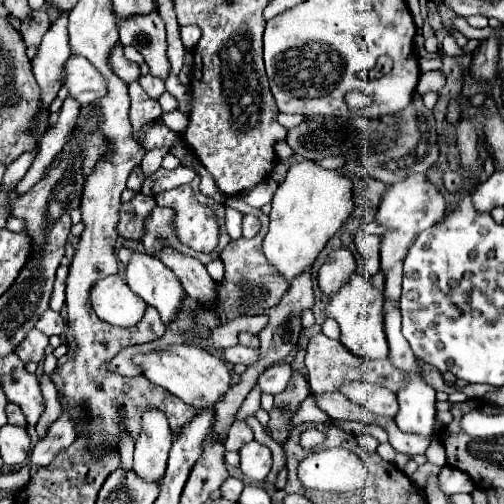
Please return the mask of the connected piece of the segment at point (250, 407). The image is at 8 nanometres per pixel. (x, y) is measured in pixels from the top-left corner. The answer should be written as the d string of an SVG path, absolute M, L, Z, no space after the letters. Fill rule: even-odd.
M257 384L250 391L236 415L236 420L246 421L248 416L255 414L260 408L261 392Z

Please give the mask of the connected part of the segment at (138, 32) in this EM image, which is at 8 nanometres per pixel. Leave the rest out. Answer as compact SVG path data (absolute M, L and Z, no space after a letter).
M152 12L140 18L128 18L128 22L120 22L118 30L122 44L130 44L144 54L150 74L166 80L170 74L170 60L166 56L166 32L160 16Z

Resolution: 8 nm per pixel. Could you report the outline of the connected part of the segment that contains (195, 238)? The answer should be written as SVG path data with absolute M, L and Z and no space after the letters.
M190 184L160 192L156 196L158 206L170 206L176 210L176 228L180 240L200 252L212 252L218 244L218 224L214 212L192 198Z

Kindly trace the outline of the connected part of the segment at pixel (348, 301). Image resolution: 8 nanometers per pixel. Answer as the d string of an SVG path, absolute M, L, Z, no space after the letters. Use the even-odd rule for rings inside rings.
M352 272L348 282L334 294L330 294L326 308L326 318L332 318L340 324L340 342L354 354L362 358L386 358L388 356L388 340L384 332L384 296L378 288L370 284L370 280L358 272Z

